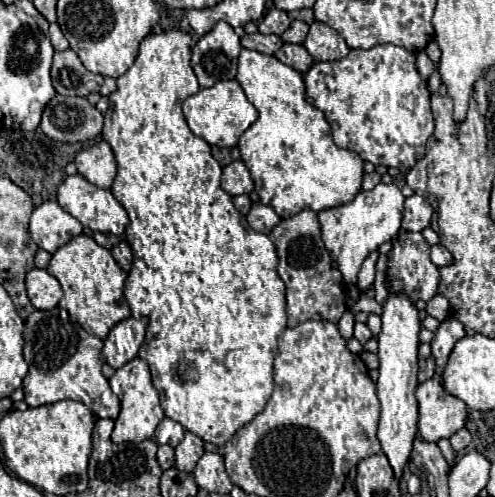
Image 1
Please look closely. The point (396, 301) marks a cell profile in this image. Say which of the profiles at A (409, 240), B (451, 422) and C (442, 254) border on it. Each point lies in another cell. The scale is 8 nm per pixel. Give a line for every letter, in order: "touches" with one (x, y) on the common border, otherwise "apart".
A: touches (404, 295)
B: touches (417, 407)
C: apart

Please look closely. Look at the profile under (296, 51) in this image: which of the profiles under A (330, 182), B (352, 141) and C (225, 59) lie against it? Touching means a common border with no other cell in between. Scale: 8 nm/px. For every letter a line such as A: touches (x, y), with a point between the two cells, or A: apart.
A: touches (287, 65)
B: touches (308, 68)
C: apart

